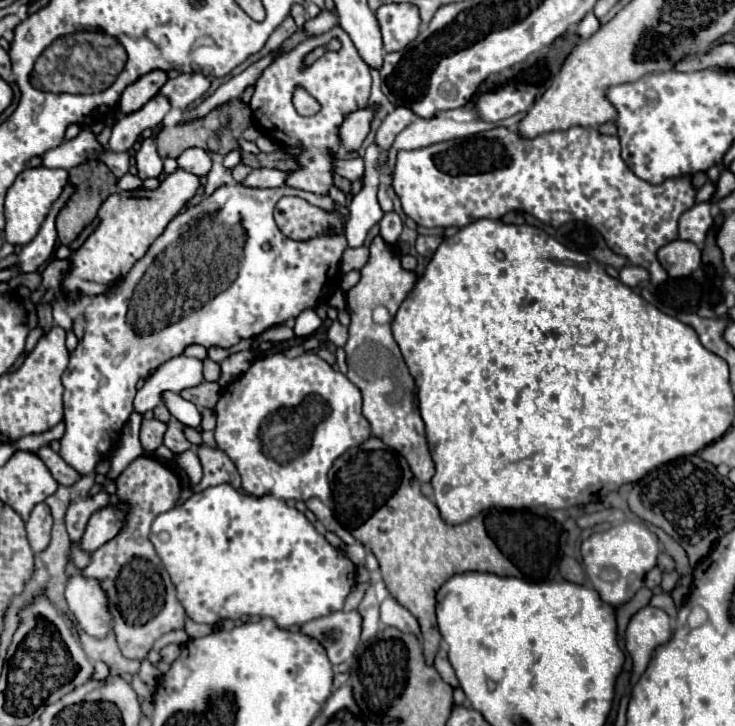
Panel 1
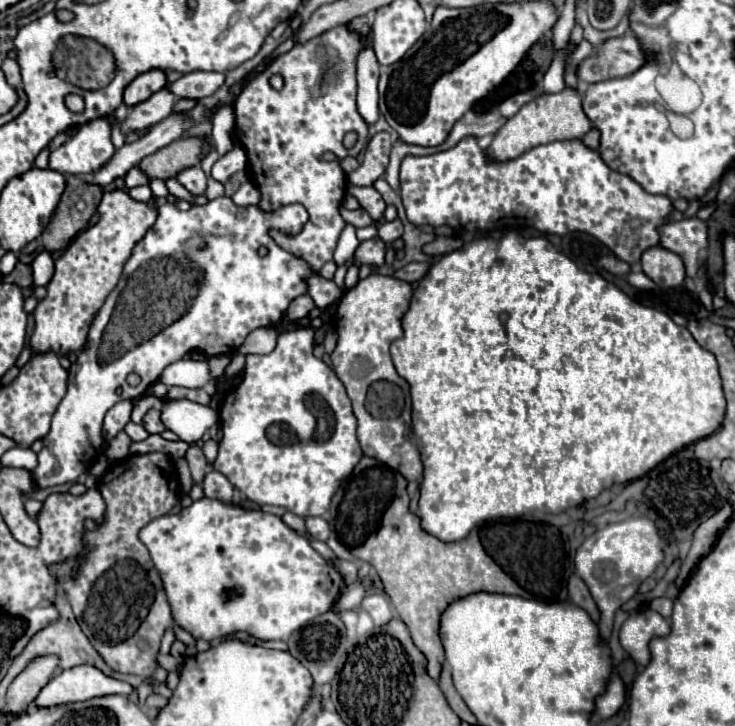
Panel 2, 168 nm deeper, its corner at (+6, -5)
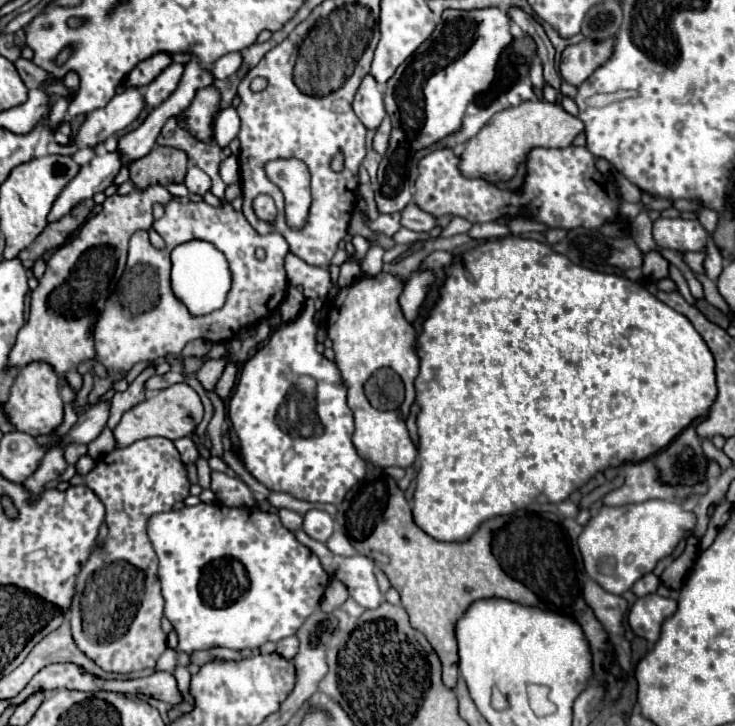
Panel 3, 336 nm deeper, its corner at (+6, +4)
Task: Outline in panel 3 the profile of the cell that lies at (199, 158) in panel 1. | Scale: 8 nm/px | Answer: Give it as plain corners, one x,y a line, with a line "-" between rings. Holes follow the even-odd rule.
191,165
185,175
185,185
191,193
205,195
211,189
211,179
203,169
197,169
197,165

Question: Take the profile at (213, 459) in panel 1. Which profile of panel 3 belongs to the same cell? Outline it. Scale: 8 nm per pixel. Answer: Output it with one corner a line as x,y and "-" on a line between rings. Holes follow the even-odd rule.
213,471
211,473
211,491
215,493
217,501
229,507
253,507
255,497
251,489
237,477
229,477
227,473

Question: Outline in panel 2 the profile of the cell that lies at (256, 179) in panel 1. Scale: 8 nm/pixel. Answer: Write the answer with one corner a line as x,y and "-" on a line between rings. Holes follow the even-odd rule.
245,182
245,184
241,184
241,188
233,194
231,200
233,200
237,206
253,206
253,204
257,204
257,198
259,198
257,188
255,188
251,182

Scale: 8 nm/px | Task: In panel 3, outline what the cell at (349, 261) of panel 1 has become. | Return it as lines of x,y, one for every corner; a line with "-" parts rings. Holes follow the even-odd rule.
371,247
369,253
365,255
365,275
377,275
383,269
383,249
381,247

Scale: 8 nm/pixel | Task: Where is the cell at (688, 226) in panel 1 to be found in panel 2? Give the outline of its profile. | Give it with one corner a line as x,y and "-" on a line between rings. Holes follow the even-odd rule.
699,218
659,226
659,246
675,252
685,262
687,276
697,276
699,252
707,248
707,224

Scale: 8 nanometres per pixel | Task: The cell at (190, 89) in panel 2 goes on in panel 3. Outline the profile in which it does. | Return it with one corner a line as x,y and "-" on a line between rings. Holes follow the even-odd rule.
229,53
229,55
223,55
221,59
217,59
209,71
213,73
215,79
227,79
229,75
233,75
237,69
241,67
241,53

